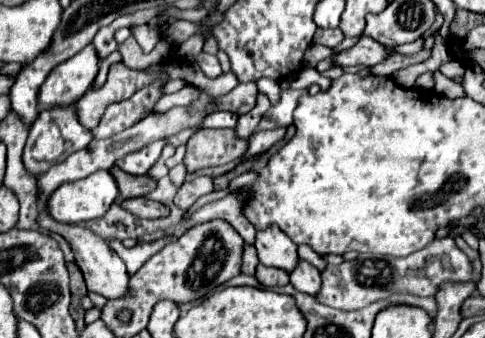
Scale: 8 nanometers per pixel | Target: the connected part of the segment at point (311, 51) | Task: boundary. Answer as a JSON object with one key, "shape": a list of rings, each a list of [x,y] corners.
{"shape":[[[310,45],[308,51],[306,51],[306,55],[304,55],[304,61],[306,61],[308,67],[316,67],[318,61],[322,61],[322,59],[326,59],[330,55],[334,55],[334,49],[322,47],[322,45]]]}

